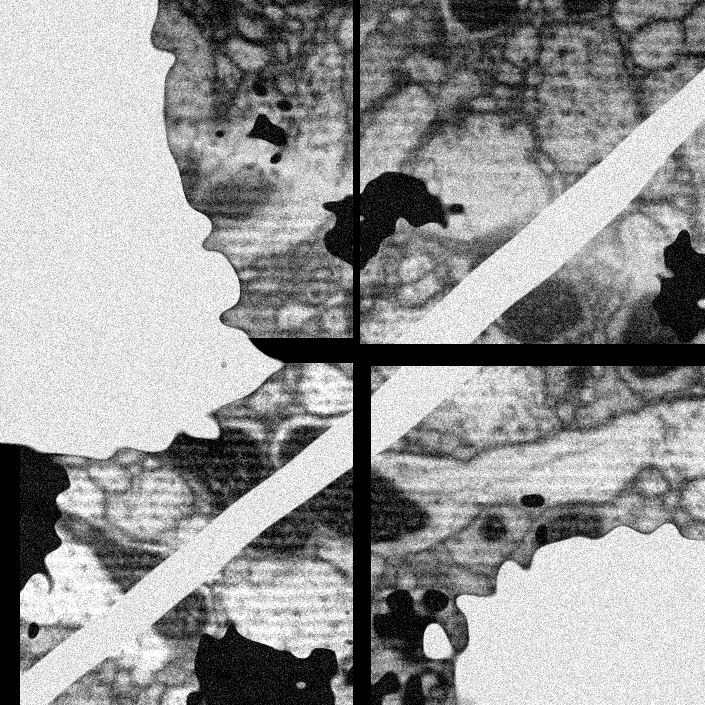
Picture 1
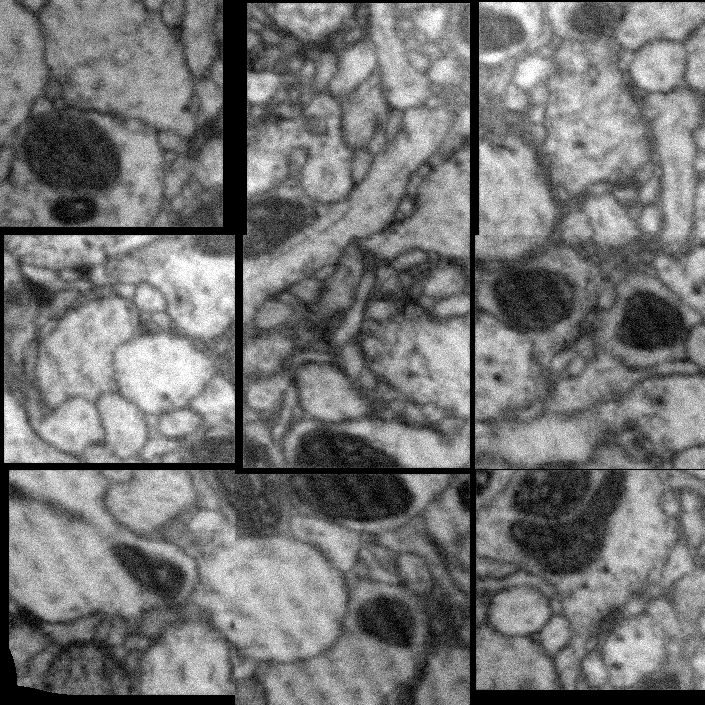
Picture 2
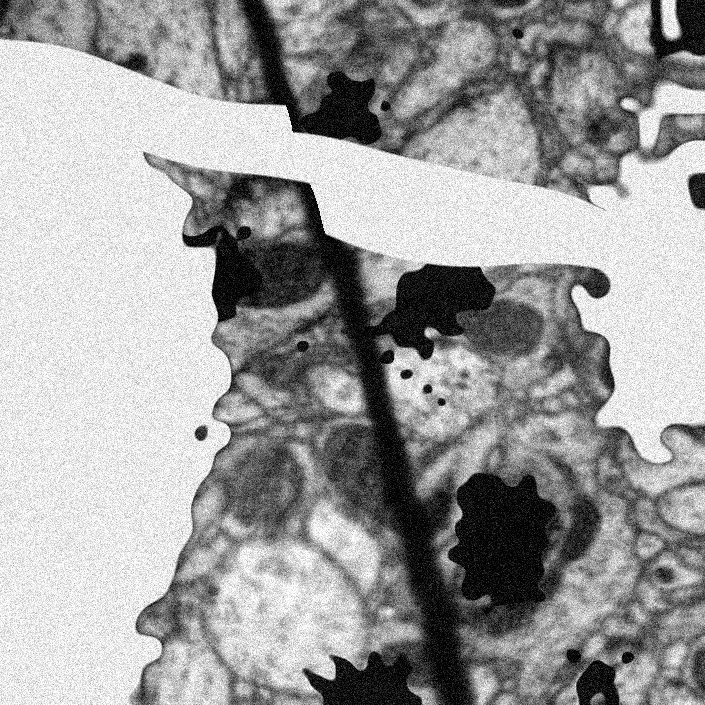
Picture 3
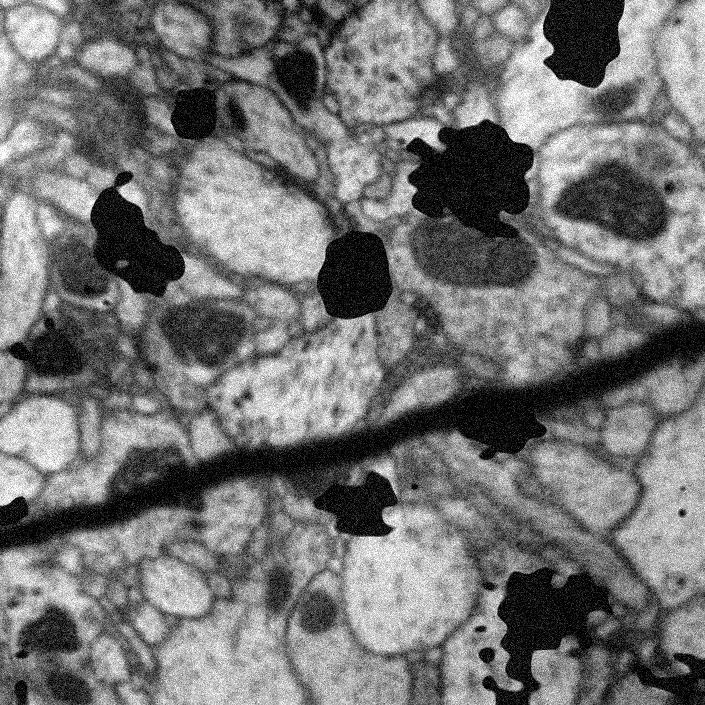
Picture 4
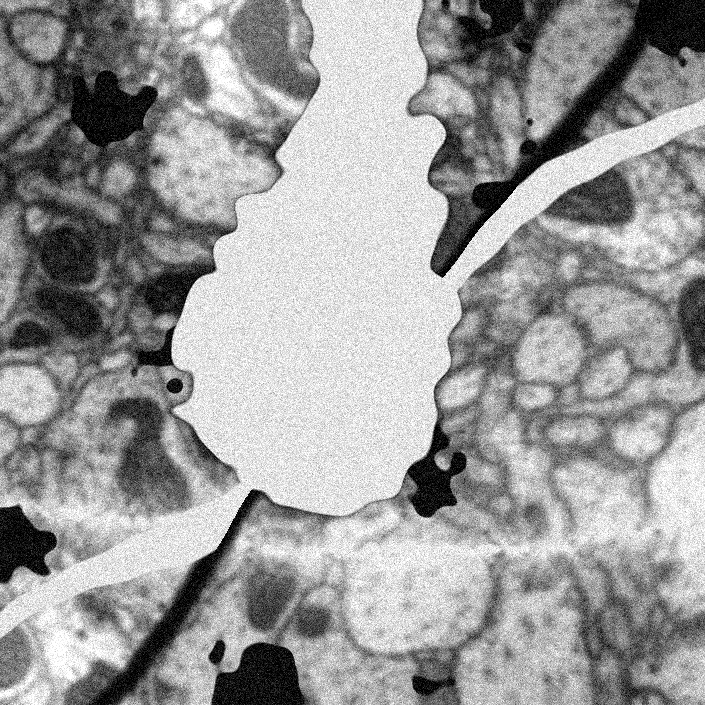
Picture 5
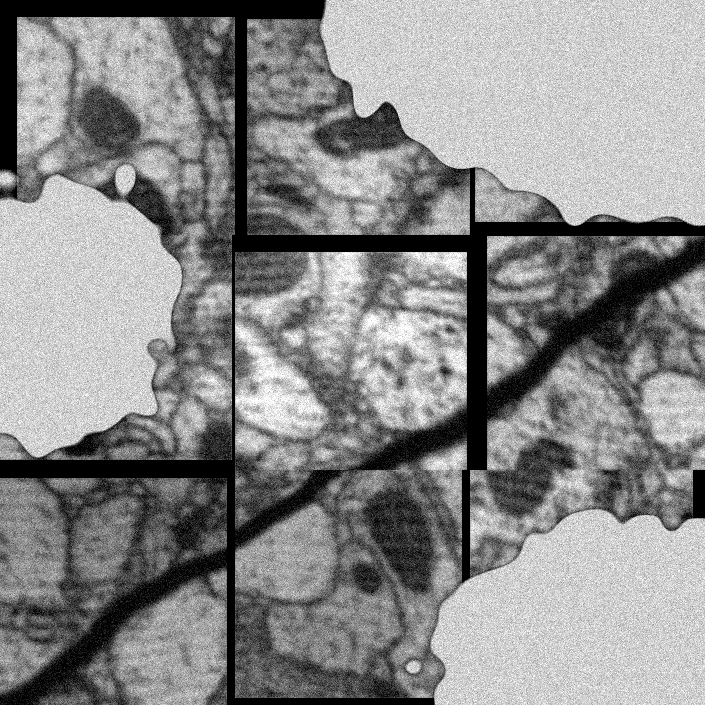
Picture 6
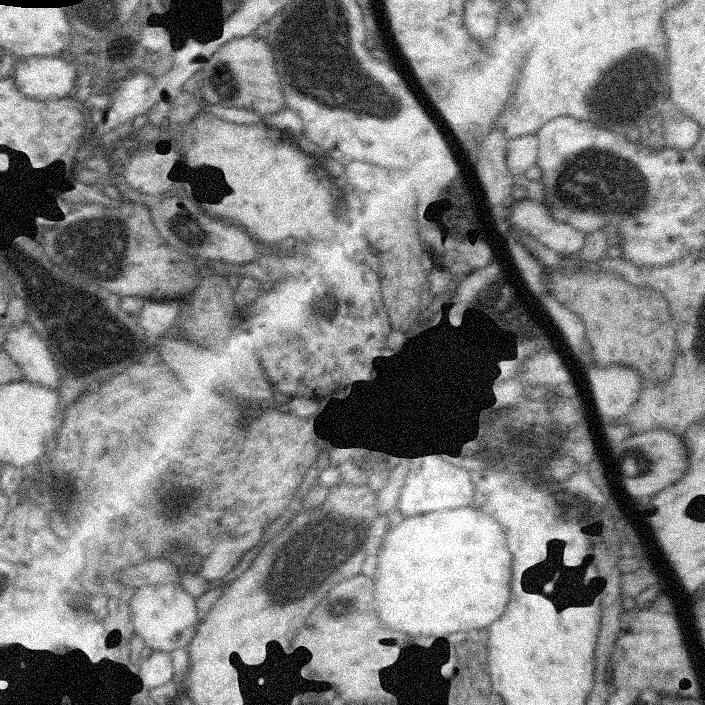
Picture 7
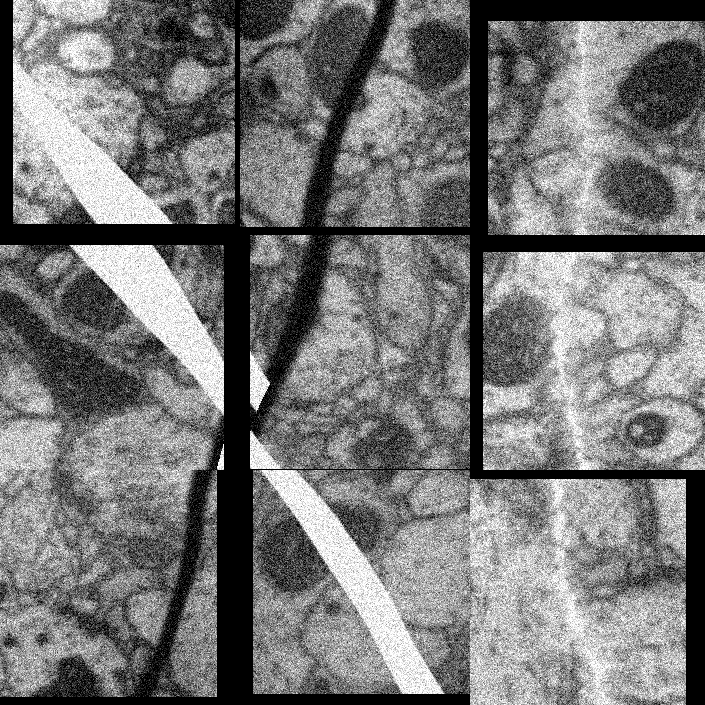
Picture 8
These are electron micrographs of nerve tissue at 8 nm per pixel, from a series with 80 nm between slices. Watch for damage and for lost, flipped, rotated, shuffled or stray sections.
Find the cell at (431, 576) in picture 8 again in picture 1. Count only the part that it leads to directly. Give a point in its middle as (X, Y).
(298, 618)

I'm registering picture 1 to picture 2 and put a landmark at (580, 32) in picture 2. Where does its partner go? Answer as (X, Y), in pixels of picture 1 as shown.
(578, 10)

